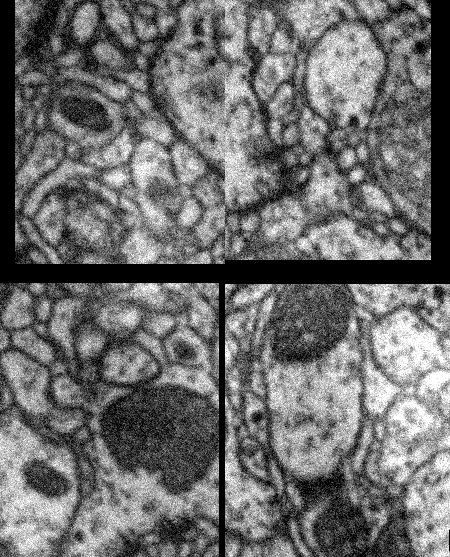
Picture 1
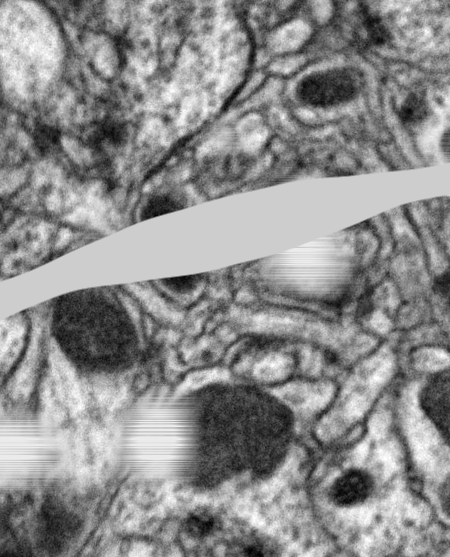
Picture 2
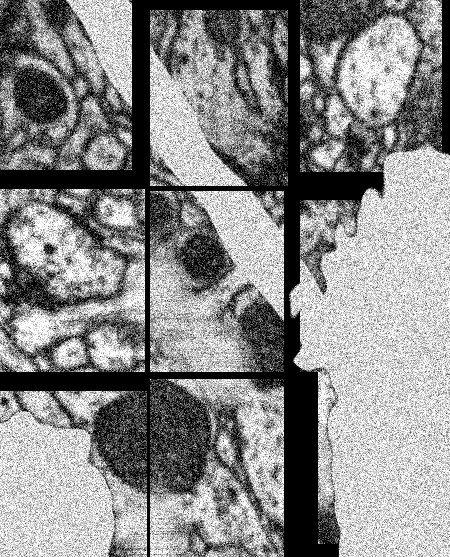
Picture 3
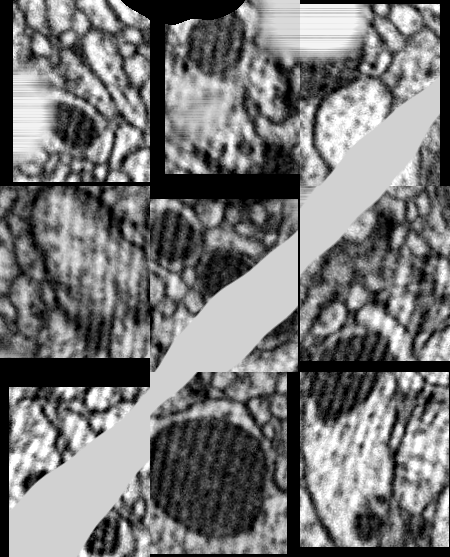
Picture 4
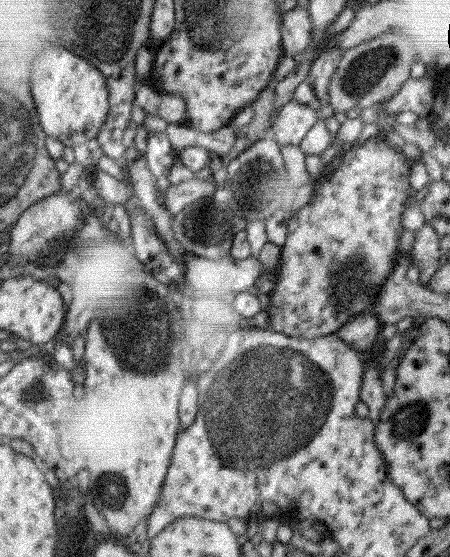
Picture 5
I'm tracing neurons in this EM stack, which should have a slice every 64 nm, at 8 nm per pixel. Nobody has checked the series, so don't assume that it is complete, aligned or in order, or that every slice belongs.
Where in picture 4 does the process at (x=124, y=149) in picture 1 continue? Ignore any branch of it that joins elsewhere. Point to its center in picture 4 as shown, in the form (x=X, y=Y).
(x=128, y=139)

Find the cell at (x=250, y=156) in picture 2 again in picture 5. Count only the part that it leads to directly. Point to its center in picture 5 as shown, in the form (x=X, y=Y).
(x=293, y=121)

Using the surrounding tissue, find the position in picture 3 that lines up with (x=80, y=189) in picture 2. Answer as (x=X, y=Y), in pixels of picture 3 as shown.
(x=328, y=211)

